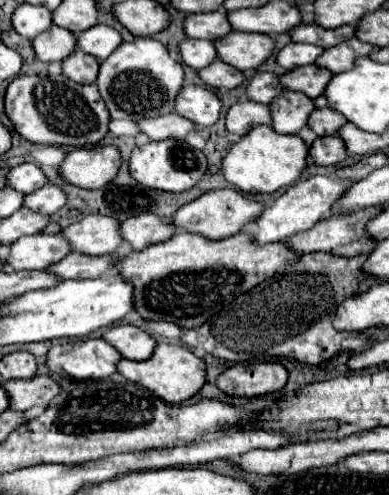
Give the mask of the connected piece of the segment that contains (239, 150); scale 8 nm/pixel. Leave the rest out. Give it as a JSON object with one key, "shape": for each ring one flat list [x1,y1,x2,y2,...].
{"shape":[[256,126,226,152,222,174,230,184,246,194,272,194,300,178,306,166,306,156,308,148,298,136,284,136,274,132,270,126]]}

